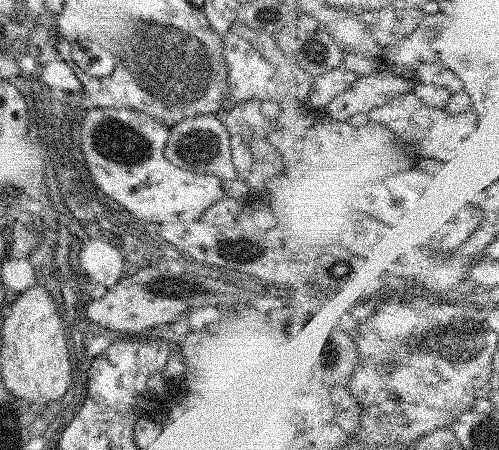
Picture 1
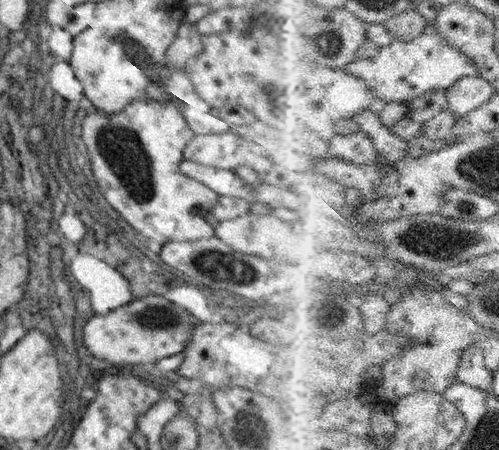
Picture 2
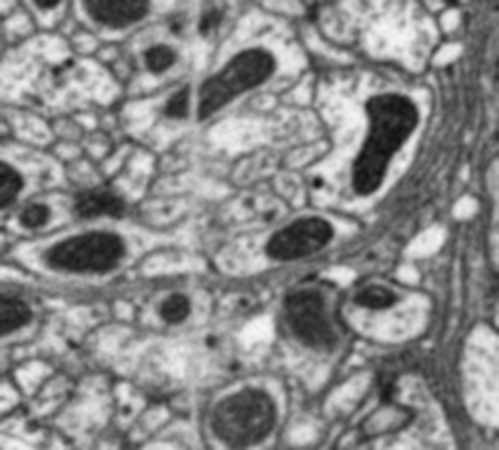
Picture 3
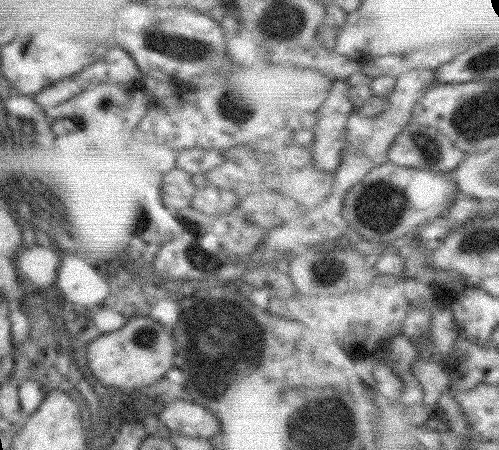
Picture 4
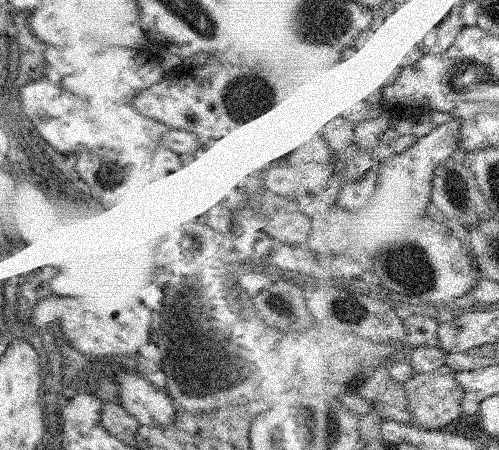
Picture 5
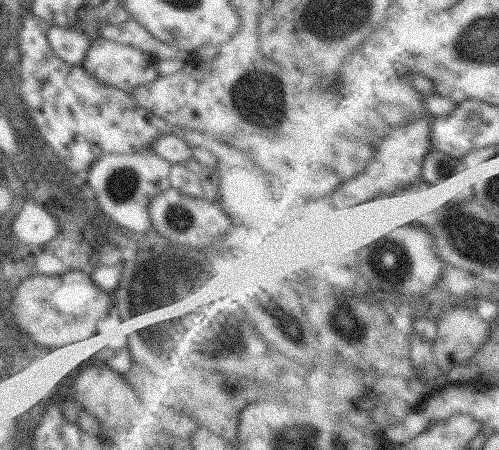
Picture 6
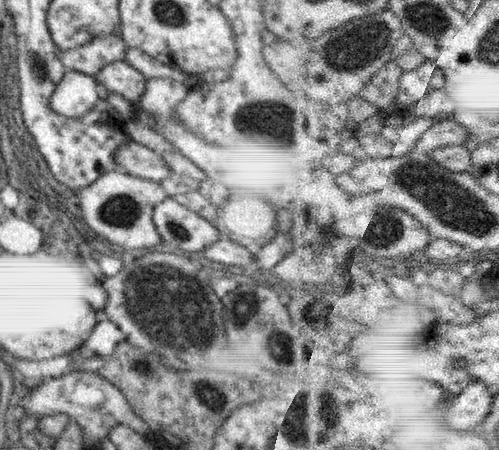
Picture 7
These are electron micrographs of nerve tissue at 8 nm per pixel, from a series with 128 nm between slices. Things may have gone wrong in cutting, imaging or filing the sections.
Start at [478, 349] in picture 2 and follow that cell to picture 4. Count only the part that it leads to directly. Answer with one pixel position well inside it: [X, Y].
[481, 312]

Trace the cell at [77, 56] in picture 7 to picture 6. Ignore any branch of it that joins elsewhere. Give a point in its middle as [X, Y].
[113, 11]

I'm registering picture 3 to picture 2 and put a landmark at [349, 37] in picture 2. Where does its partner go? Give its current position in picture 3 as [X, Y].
[140, 57]

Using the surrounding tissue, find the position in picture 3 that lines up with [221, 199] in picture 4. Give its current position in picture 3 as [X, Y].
[259, 208]

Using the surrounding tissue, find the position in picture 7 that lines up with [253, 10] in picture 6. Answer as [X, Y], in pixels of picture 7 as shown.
[261, 46]

